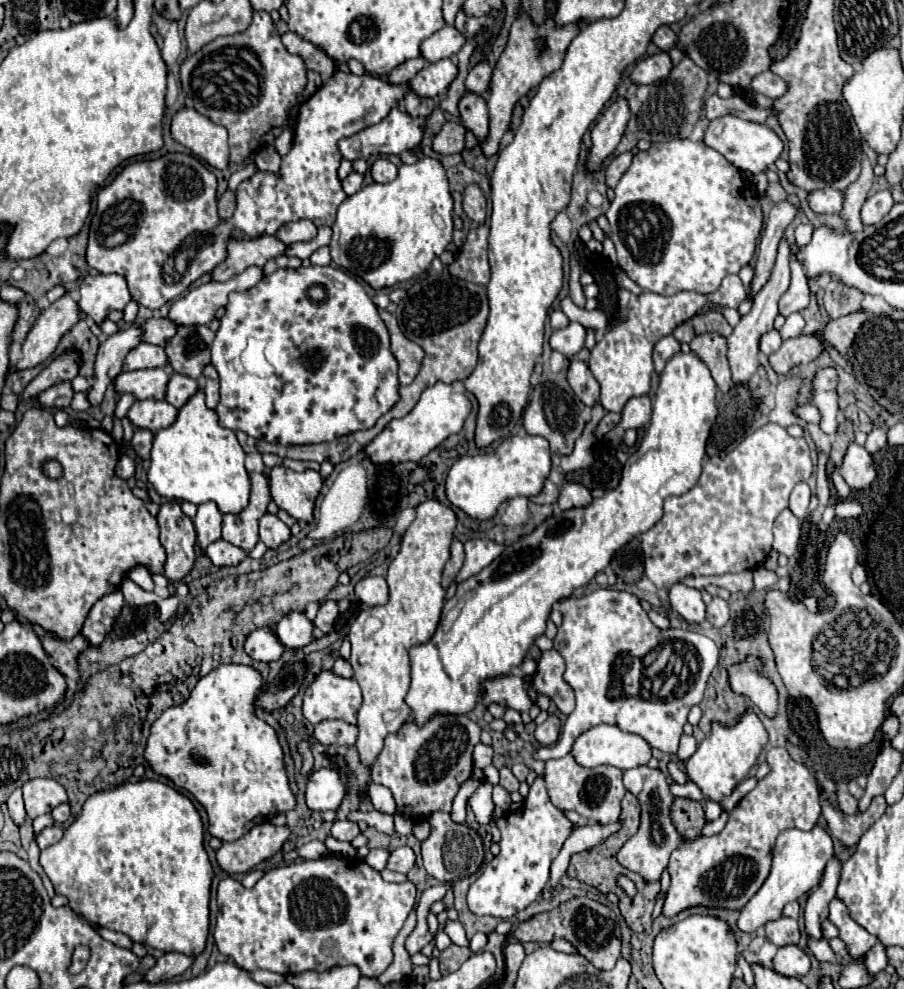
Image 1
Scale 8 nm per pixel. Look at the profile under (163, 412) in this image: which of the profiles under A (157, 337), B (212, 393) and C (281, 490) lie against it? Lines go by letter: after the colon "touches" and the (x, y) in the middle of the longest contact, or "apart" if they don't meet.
A: apart
B: apart
C: apart

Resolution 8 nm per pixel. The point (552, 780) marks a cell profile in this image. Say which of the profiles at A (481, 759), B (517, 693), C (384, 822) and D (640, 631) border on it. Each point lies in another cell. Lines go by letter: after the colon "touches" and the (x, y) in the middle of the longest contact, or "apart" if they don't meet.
A: apart
B: apart
C: apart
D: touches (558, 757)

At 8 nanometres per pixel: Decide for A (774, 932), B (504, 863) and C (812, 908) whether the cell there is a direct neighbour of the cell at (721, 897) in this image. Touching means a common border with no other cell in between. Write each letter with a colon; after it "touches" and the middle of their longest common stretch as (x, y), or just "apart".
A: apart
B: apart
C: apart

